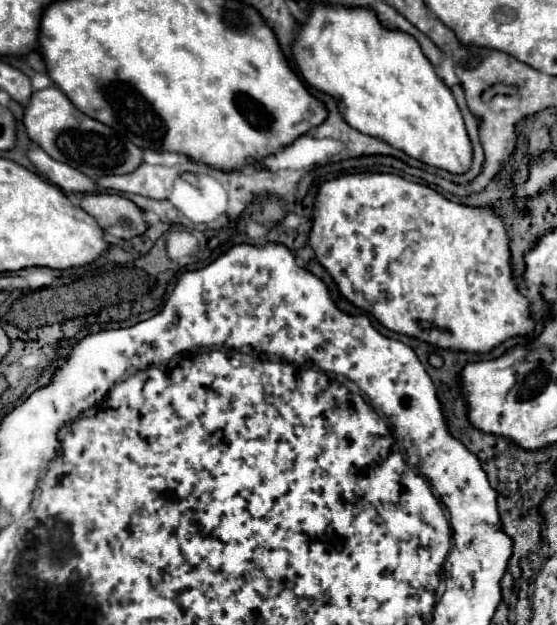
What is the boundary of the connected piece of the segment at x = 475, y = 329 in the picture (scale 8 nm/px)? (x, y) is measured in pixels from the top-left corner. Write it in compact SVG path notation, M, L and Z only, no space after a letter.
M354 173L354 175L340 175L320 185L318 195L314 197L312 209L312 229L310 229L310 245L316 253L316 259L326 267L326 271L338 283L340 293L354 303L356 307L364 309L368 315L378 319L386 329L404 333L408 337L416 337L437 347L439 350L466 351L466 353L490 353L494 347L504 343L512 337L528 337L534 333L534 319L530 315L530 299L522 295L516 287L516 279L512 275L512 253L510 253L510 235L502 217L494 211L494 207L468 207L460 203L452 203L434 191L428 185L408 181L394 173Z

